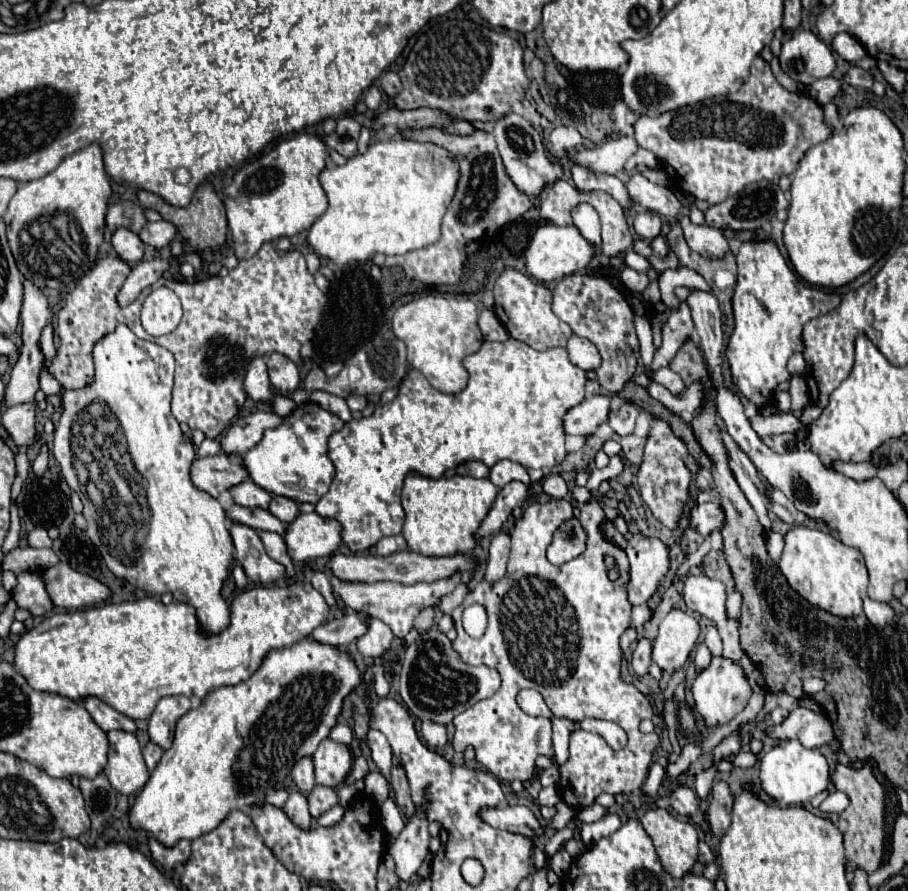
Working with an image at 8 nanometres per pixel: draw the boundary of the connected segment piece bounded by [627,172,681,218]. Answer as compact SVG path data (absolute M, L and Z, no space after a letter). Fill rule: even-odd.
M635 172L631 176L631 180L627 182L627 190L631 200L645 210L663 214L667 218L675 218L681 212L681 204L677 196L669 188L649 182L641 172Z

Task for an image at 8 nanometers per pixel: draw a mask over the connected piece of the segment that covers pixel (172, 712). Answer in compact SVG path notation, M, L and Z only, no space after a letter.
M165 696L159 700L153 716L149 718L149 736L151 742L161 746L163 750L171 748L171 736L175 732L175 724L179 716L191 710L191 702L187 696Z

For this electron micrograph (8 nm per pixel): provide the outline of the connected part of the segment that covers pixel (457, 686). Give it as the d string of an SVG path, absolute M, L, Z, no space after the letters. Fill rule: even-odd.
M437 628L419 634L419 638L407 646L403 662L401 662L399 678L401 678L401 698L403 698L403 704L407 706L407 710L419 720L429 720L429 722L443 724L443 726L453 722L453 718L457 714L461 714L463 710L473 706L477 700L493 696L499 688L499 674L495 670L491 670L487 666L471 666L471 664L463 662L459 658L459 654L455 652L451 640Z

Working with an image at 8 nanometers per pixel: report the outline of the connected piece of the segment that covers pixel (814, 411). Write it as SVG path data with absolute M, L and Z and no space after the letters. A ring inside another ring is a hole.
M811 404L811 406L805 406L805 410L803 410L803 414L801 414L801 424L805 424L805 426L809 426L813 420L817 420L819 416L821 416L821 412L823 412L823 408L821 406L817 406L817 404Z

